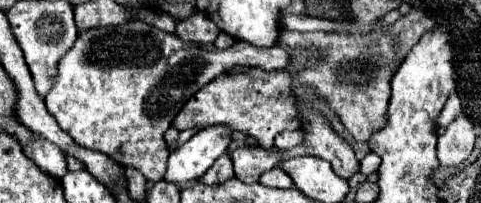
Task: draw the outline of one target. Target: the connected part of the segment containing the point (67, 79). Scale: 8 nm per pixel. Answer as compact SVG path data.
M132 21L118 27L98 27L82 31L74 47L64 55L58 65L58 75L52 91L46 95L46 109L58 121L58 125L82 147L102 151L110 155L118 165L138 169L148 181L156 183L164 177L168 161L168 145L164 133L170 129L174 117L184 107L184 103L206 83L210 83L220 73L230 71L236 65L260 67L264 71L276 71L290 65L294 59L282 47L252 47L250 43L236 41L228 49L218 49L210 45L188 43L174 33L164 33L148 23Z

